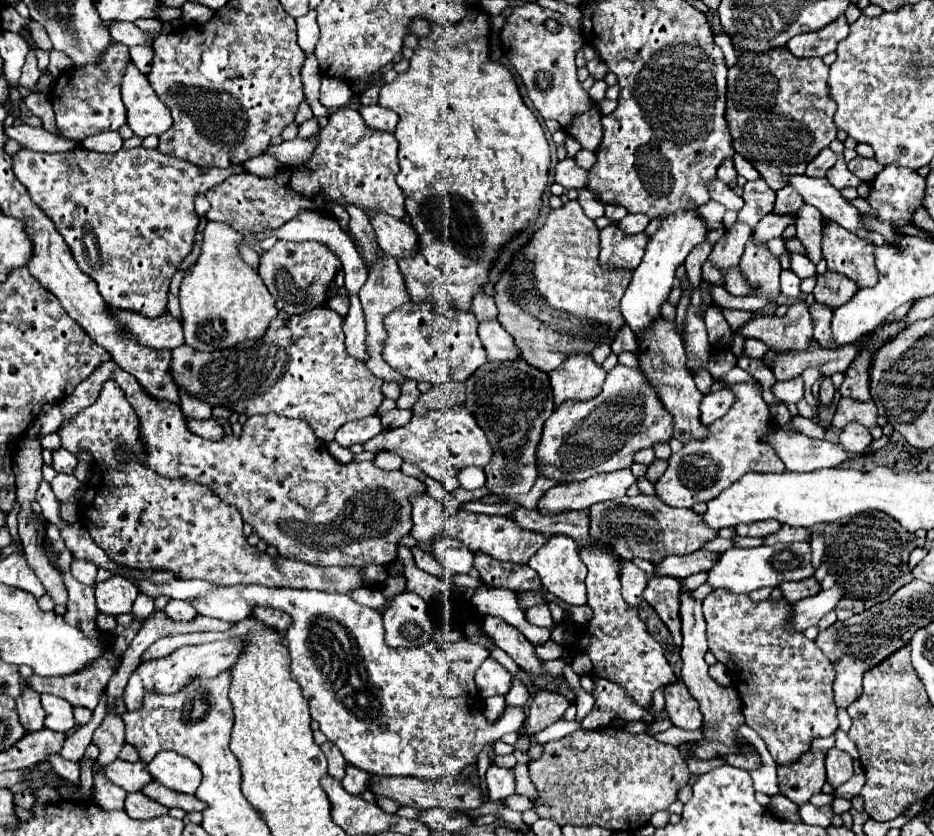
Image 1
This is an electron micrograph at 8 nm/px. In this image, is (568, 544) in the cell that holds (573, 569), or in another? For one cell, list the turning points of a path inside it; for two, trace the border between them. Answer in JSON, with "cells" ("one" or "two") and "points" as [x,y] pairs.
{"cells":"one","points":[[571,549]]}

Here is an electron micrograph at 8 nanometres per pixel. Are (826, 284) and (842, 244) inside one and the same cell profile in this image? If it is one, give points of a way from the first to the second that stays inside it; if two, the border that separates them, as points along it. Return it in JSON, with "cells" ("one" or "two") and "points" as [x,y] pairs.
{"cells":"two","points":[[827,269],[845,275],[846,278],[854,281],[858,288]]}

